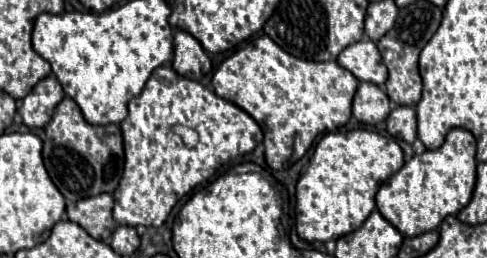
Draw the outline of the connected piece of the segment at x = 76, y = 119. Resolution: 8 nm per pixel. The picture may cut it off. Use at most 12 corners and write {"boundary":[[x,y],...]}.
{"boundary":[[64,97],[42,155],[68,201],[114,193],[122,131]]}

